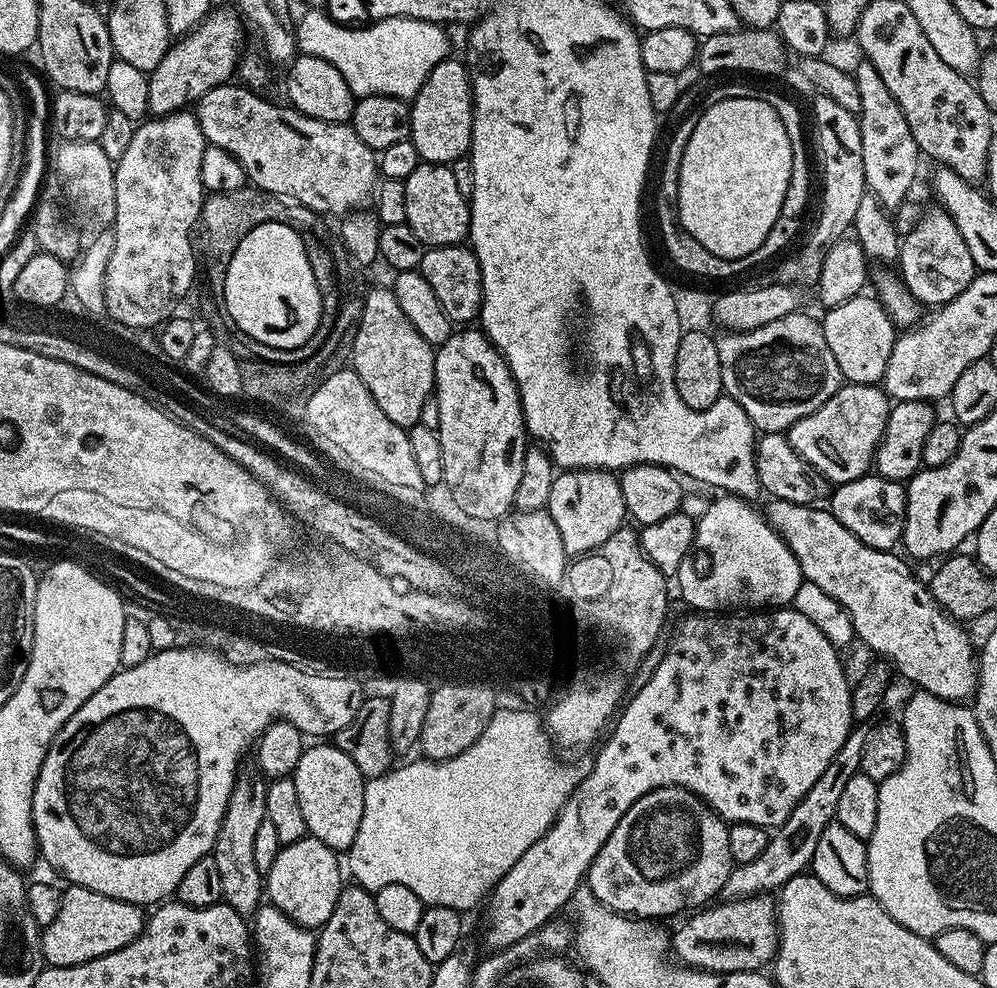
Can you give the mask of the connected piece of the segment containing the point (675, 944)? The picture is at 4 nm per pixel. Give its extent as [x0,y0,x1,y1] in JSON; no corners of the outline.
[670,895,780,972]

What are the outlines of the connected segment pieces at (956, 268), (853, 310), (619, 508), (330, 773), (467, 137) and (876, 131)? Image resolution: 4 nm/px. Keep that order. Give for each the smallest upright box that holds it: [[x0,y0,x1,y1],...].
[[898,210,978,306],[822,294,898,385],[546,468,626,558],[291,742,364,854],[410,58,472,164],[854,62,922,210]]

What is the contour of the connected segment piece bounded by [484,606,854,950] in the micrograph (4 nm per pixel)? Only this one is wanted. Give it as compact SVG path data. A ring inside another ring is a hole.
M785 606L779 610L752 610L747 614L688 615L692 616L686 617L677 626L676 633L670 636L665 656L658 668L654 670L654 674L651 675L650 682L647 682L638 694L631 696L623 705L622 711L615 721L616 729L614 729L614 724L611 731L607 733L608 741L606 741L606 736L603 743L599 745L600 753L597 754L596 761L593 762L592 769L588 772L588 777L585 780L583 777L577 783L575 790L562 806L562 810L557 814L556 821L548 832L542 834L542 838L538 838L538 842L534 842L534 846L530 846L526 850L526 854L522 854L522 858L518 858L518 862L514 862L514 866L510 866L510 870L492 889L490 899L487 901L487 904L489 903L488 912L492 917L488 920L488 933L484 936L485 942L490 946L489 949L508 948L514 942L534 934L534 930L541 928L543 924L548 923L559 913L556 912L559 908L567 909L569 907L573 893L585 883L588 867L594 862L598 850L602 850L606 838L610 838L610 834L614 834L614 826L618 826L618 822L622 822L622 814L626 814L626 810L630 810L630 806L634 806L634 802L638 802L638 798L650 794L656 788L684 788L700 797L713 812L717 812L721 820L728 824L753 824L759 828L775 830L786 822L786 818L790 818L794 806L798 806L798 802L802 802L802 798L806 798L806 790L810 790L810 786L814 786L814 782L818 782L818 778L822 778L822 774L826 771L826 766L830 766L834 754L838 754L838 750L842 750L842 742L846 742L846 738L852 733L854 727L852 719L853 685L850 680L848 684L848 676L844 673L844 664L840 661L839 654L841 653L838 648L830 642L826 634L822 634L821 630L818 630L813 622L806 618L805 614L800 614L792 606Z

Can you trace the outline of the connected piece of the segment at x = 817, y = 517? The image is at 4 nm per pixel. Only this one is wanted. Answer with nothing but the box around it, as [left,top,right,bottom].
[766,499,978,702]

